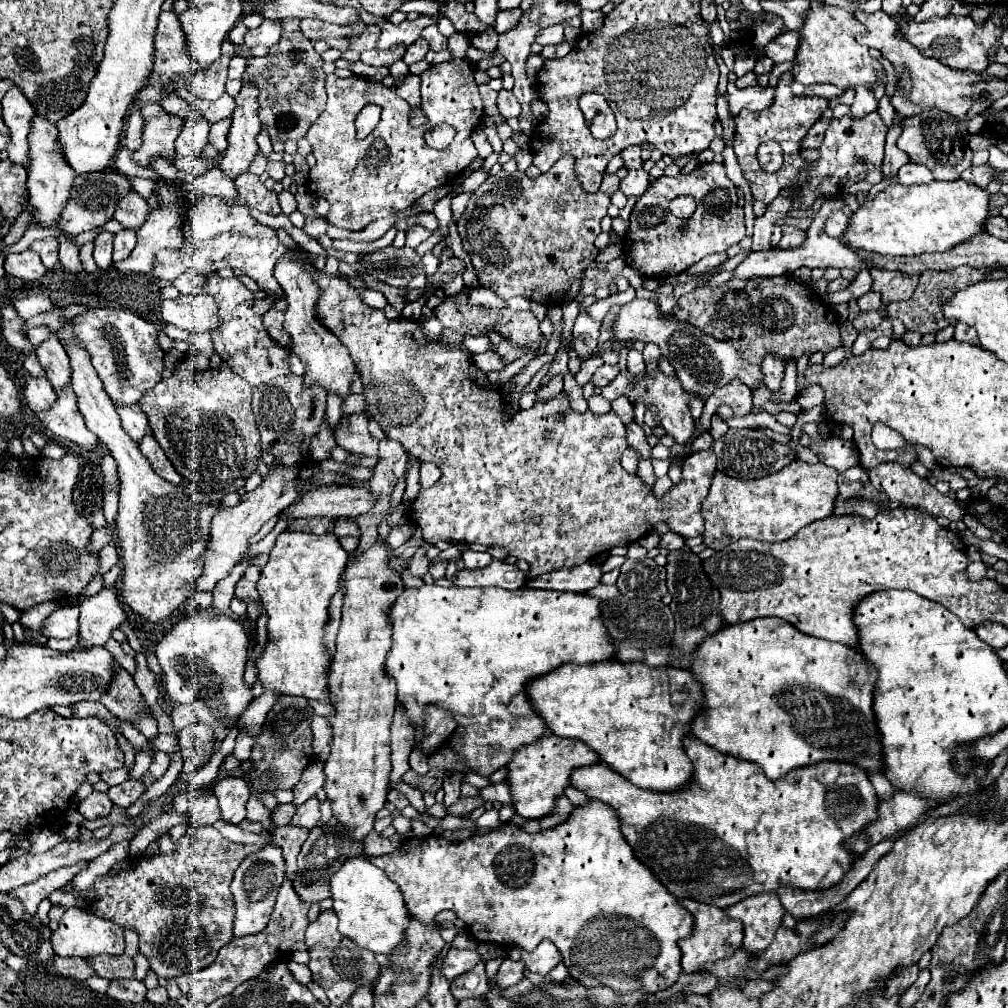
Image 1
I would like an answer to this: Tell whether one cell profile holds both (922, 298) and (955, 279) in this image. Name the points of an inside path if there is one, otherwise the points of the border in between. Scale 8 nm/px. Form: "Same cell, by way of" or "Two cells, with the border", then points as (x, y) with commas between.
Same cell, by way of (933, 293)

